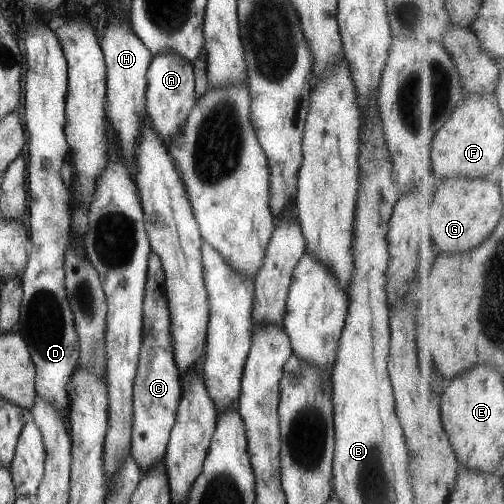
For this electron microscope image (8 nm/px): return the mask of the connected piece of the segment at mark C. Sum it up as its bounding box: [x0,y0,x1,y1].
[130,252,181,474]

